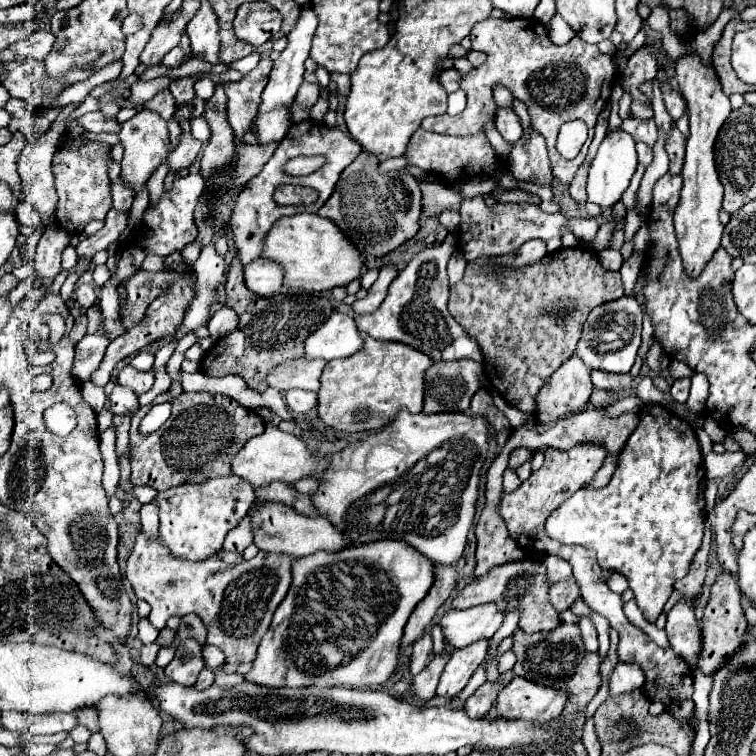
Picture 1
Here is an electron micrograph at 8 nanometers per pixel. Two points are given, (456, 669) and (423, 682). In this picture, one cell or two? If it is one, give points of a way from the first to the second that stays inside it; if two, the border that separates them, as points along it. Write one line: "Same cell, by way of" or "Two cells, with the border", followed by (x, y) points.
Two cells, with the border (435, 695), (442, 673)

